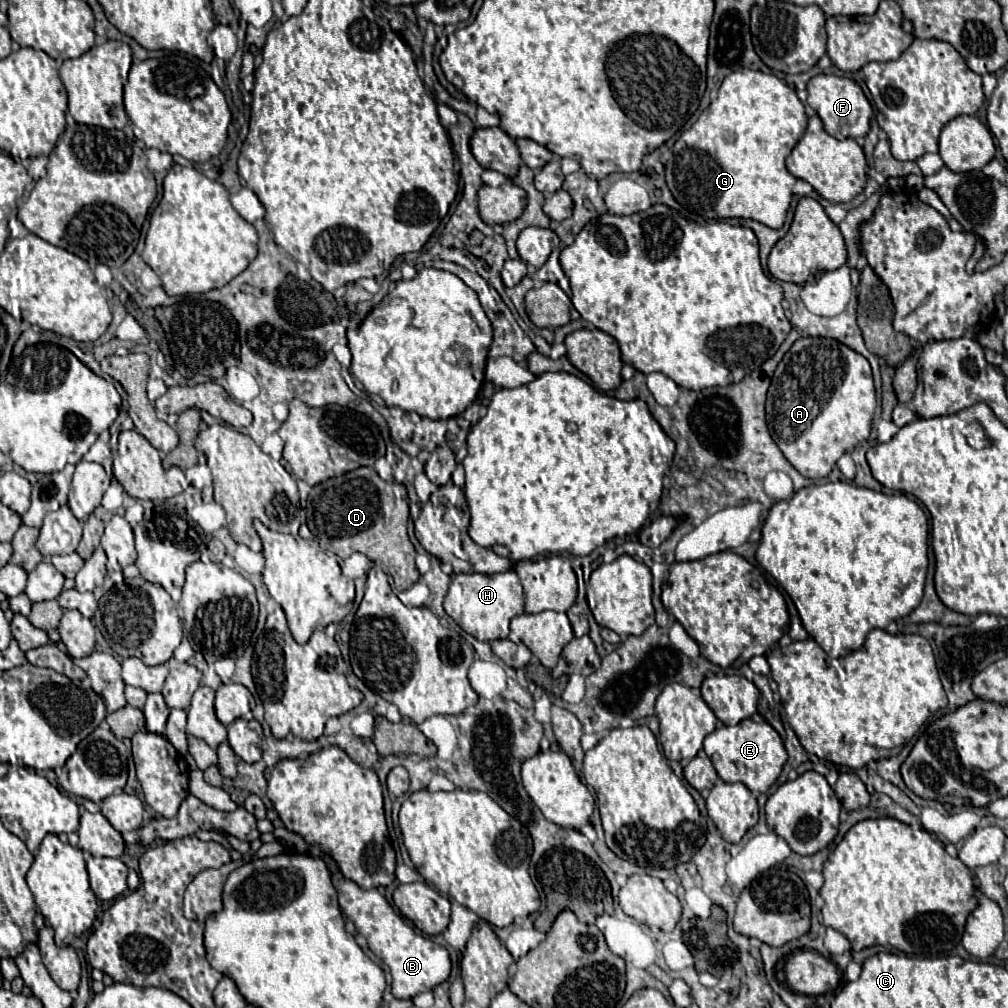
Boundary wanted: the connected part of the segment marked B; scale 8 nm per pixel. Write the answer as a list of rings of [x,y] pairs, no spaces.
[[[335,871],[333,885],[339,893],[341,911],[355,923],[355,929],[367,939],[369,949],[381,957],[391,969],[391,991],[397,999],[413,999],[417,993],[431,991],[435,985],[443,983],[451,971],[451,959],[445,947],[433,943],[429,937],[423,937],[413,931],[387,903],[387,899],[377,889],[361,889],[353,881],[345,879],[341,871]]]

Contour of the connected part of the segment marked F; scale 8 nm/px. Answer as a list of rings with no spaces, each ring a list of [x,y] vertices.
[[[815,75],[807,83],[807,105],[815,109],[815,113],[821,117],[823,127],[829,135],[835,139],[847,139],[847,137],[863,137],[869,131],[871,121],[871,103],[867,101],[863,89],[847,77],[837,75]]]

